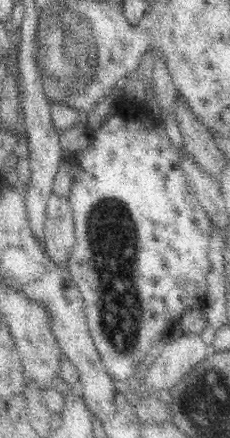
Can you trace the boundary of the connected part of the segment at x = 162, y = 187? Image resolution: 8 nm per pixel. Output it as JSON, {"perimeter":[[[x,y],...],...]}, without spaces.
{"perimeter":[[[112,114],[101,126],[90,129],[89,132],[89,144],[86,149],[74,152],[78,165],[71,166],[72,183],[66,198],[68,198],[68,203],[70,204],[75,239],[74,245],[72,245],[70,253],[68,253],[66,268],[72,280],[74,280],[74,284],[76,284],[78,292],[80,292],[80,298],[82,298],[82,304],[84,304],[84,313],[86,314],[86,323],[94,346],[96,346],[96,351],[100,356],[100,361],[104,364],[104,369],[108,376],[124,384],[128,377],[132,377],[138,371],[138,367],[142,365],[144,357],[151,353],[150,349],[156,343],[156,339],[159,339],[169,325],[180,319],[192,308],[201,309],[205,303],[206,281],[208,273],[212,269],[210,260],[208,260],[209,241],[212,234],[211,221],[200,202],[189,189],[185,173],[180,168],[180,162],[178,162],[176,148],[168,140],[163,126],[160,123],[156,123],[156,120],[150,121],[150,117],[138,119],[138,117],[128,118],[126,115]]]}

